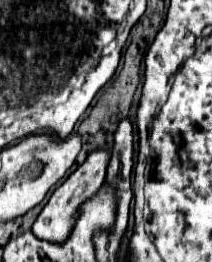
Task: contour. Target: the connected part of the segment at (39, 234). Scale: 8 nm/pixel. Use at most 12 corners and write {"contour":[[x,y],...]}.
{"contour":[[92,152],[54,190],[36,238],[64,244],[80,206],[104,184],[108,158]]}

